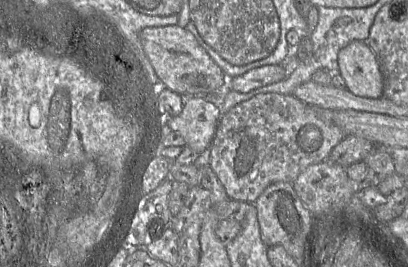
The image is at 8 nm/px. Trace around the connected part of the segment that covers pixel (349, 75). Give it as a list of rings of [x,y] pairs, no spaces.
[[[353,41],[338,53],[339,72],[346,89],[359,97],[383,96],[383,75],[378,60],[365,41]]]

